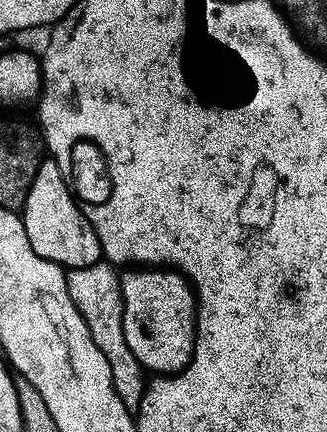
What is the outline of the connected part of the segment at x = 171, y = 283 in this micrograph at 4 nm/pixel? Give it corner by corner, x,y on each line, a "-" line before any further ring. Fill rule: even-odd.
138,266
127,276
121,277
122,282
122,313
124,314
124,338
128,342
128,350
136,354
136,358
142,363
143,369
150,374
173,374
181,372
190,364
194,356
194,334
196,331
196,293
187,277
177,270
171,270
165,266

